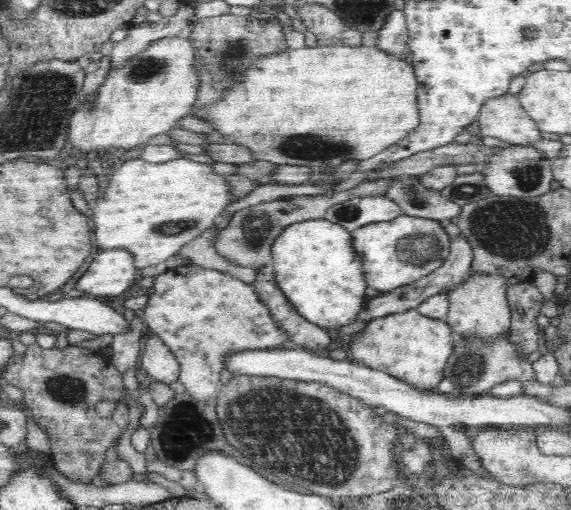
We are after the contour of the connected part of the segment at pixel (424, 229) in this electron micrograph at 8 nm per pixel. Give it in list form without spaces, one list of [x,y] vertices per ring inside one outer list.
[[[401,214],[397,216],[395,220],[387,220],[387,222],[373,222],[373,224],[367,224],[357,228],[355,232],[352,232],[354,251],[357,253],[357,257],[361,259],[363,276],[367,281],[367,284],[371,288],[377,288],[381,292],[389,292],[395,288],[405,286],[431,272],[435,272],[450,253],[451,239],[446,233],[446,230],[441,227],[439,220],[431,220],[430,218],[415,218],[414,216],[407,216]]]

